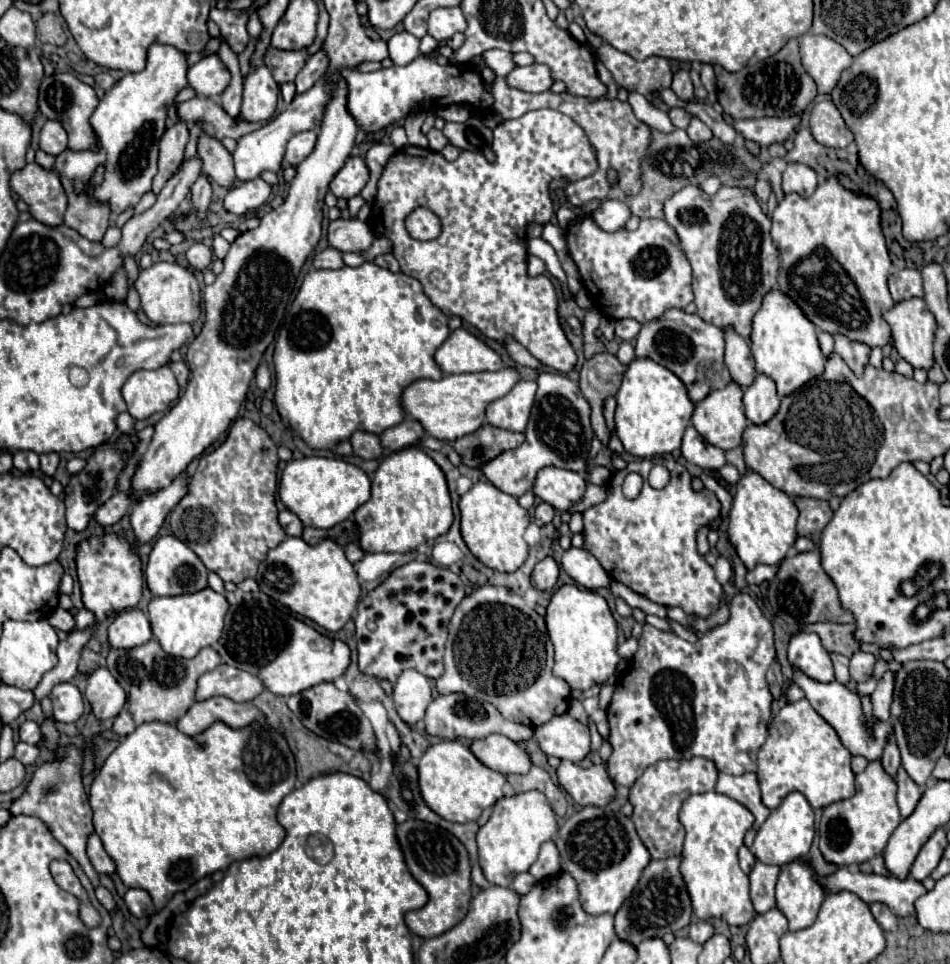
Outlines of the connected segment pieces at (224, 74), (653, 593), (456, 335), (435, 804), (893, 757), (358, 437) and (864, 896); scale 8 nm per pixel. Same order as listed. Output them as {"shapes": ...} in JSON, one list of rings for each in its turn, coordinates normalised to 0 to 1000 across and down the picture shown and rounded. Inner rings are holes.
{"shapes":[[[[222,56],[199,71],[197,83],[199,89],[207,93],[209,100],[222,102],[222,100],[231,100],[241,89],[243,79],[235,62],[228,56]]],[[[706,473],[694,475],[694,481],[706,490],[704,502],[696,508],[685,506],[681,494],[689,481],[689,477],[662,479],[658,488],[645,492],[639,519],[614,531],[614,571],[622,573],[645,602],[662,608],[685,624],[715,629],[721,637],[734,641],[748,639],[759,629],[761,608],[753,602],[751,589],[734,573],[732,556],[736,546],[757,535],[759,523],[746,508],[732,510],[725,490]],[[662,490],[677,494],[677,508],[668,519],[660,519],[654,510],[654,502]]],[[[487,338],[473,346],[473,351],[460,363],[458,373],[468,388],[511,386],[529,382],[527,369]]],[[[468,768],[452,774],[452,778],[443,784],[441,795],[441,817],[447,834],[473,853],[498,853],[506,846],[513,836],[519,836],[527,826],[527,817],[534,811],[529,803],[515,799],[508,795],[494,774],[477,768]]],[[[938,763],[932,780],[929,780],[929,786],[927,786],[927,793],[929,793],[929,799],[942,807],[944,805],[944,799],[948,795],[948,784],[946,784],[946,778],[944,778],[944,772],[942,772],[942,763]]],[[[374,448],[369,452],[369,461],[372,461],[372,467],[378,475],[382,477],[395,477],[403,471],[403,465],[401,465],[401,456],[397,450],[388,450],[388,448]]],[[[881,900],[877,907],[873,909],[862,909],[862,917],[868,921],[868,925],[873,927],[879,927],[879,925],[898,925],[902,927],[908,936],[913,938],[919,938],[919,936],[927,936],[932,940],[936,940],[936,944],[942,948],[942,950],[959,950],[963,946],[961,938],[967,929],[972,929],[976,923],[961,911],[955,911],[955,913],[944,913],[940,909],[923,909],[923,907],[908,907],[908,905],[898,905],[894,900]]]]}

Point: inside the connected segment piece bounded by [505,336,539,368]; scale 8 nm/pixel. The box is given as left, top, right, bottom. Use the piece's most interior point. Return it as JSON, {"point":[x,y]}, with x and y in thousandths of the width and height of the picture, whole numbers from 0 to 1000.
{"point":[543,364]}

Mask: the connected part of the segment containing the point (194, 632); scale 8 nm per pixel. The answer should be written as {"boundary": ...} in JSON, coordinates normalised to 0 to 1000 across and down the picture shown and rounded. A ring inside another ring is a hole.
{"boundary":[[[216,610],[205,616],[193,618],[163,618],[157,624],[157,647],[163,664],[169,668],[174,676],[186,683],[203,683],[212,672],[224,670],[235,656],[235,641],[239,637],[241,624],[235,616],[228,616],[222,610]]]}

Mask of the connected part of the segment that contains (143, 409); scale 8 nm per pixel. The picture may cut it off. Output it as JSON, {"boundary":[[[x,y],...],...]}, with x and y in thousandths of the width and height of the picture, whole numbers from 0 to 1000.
{"boundary":[[[169,380],[165,384],[144,384],[136,390],[136,394],[129,400],[129,413],[134,417],[134,425],[142,436],[155,436],[165,427],[174,427],[188,411],[186,394],[178,380]]]}

